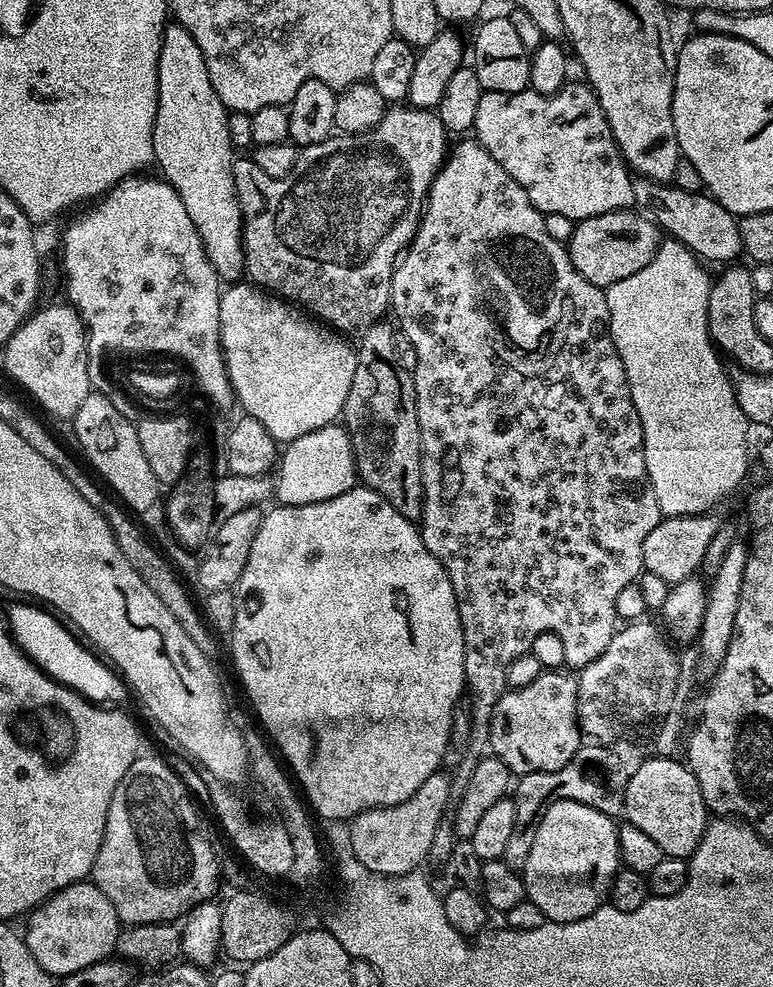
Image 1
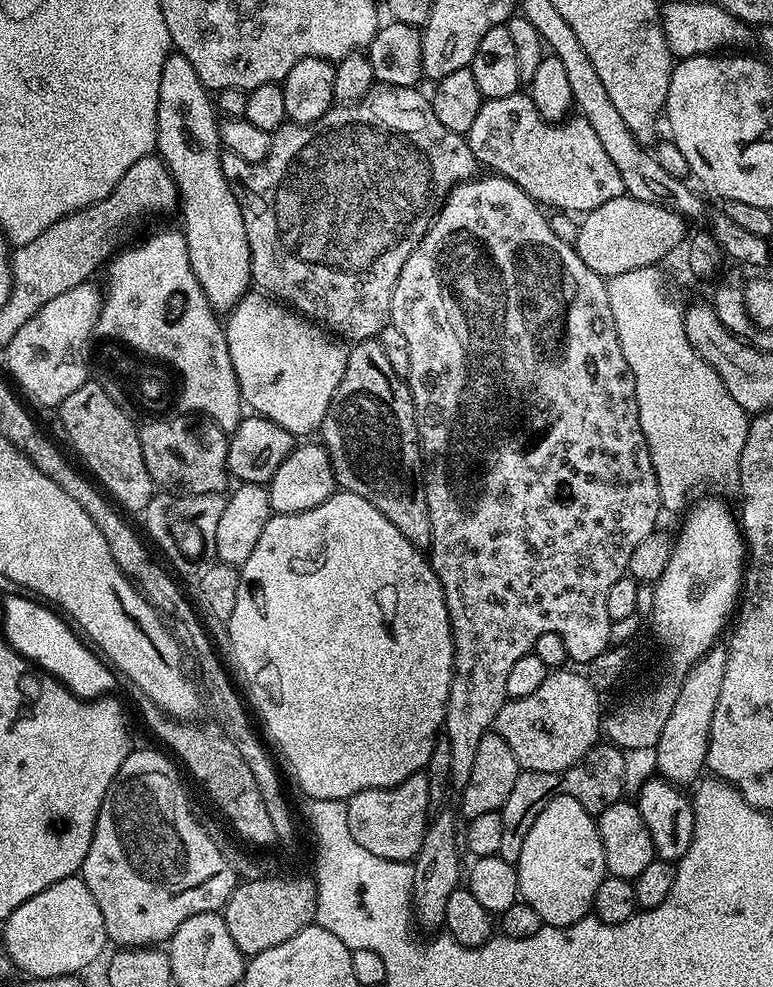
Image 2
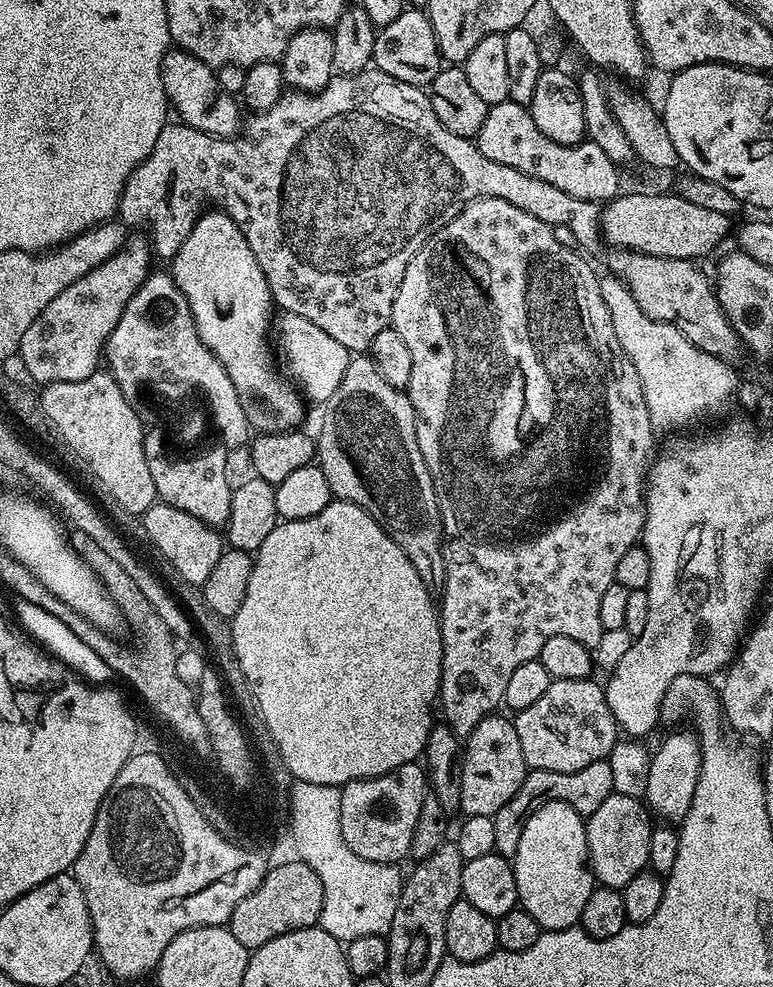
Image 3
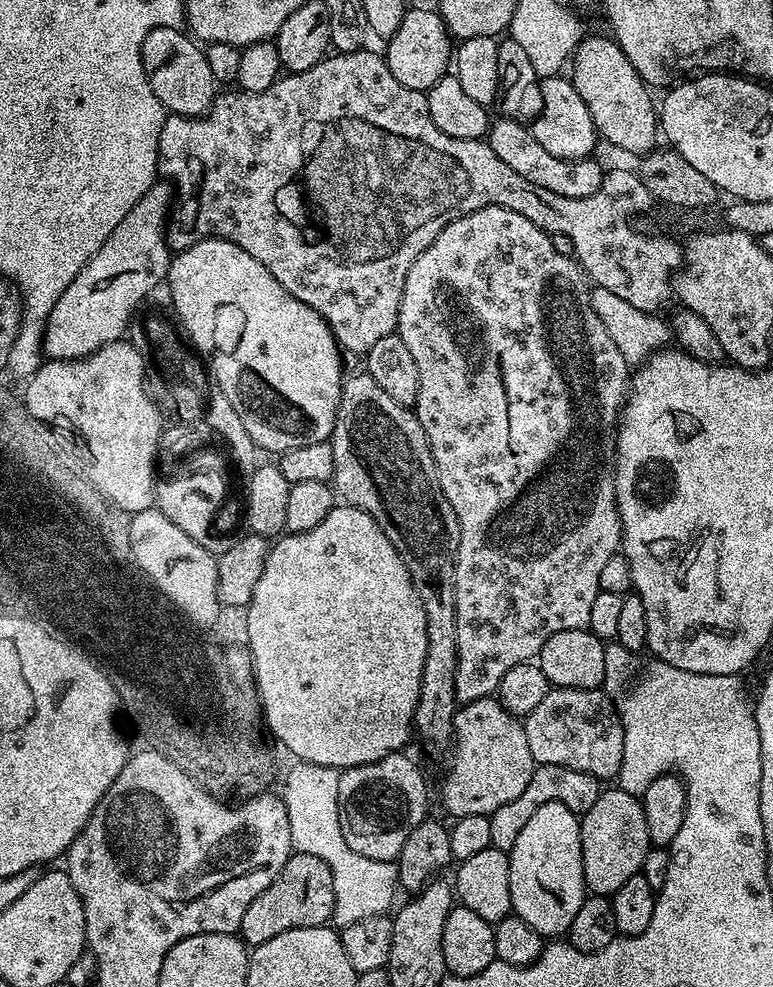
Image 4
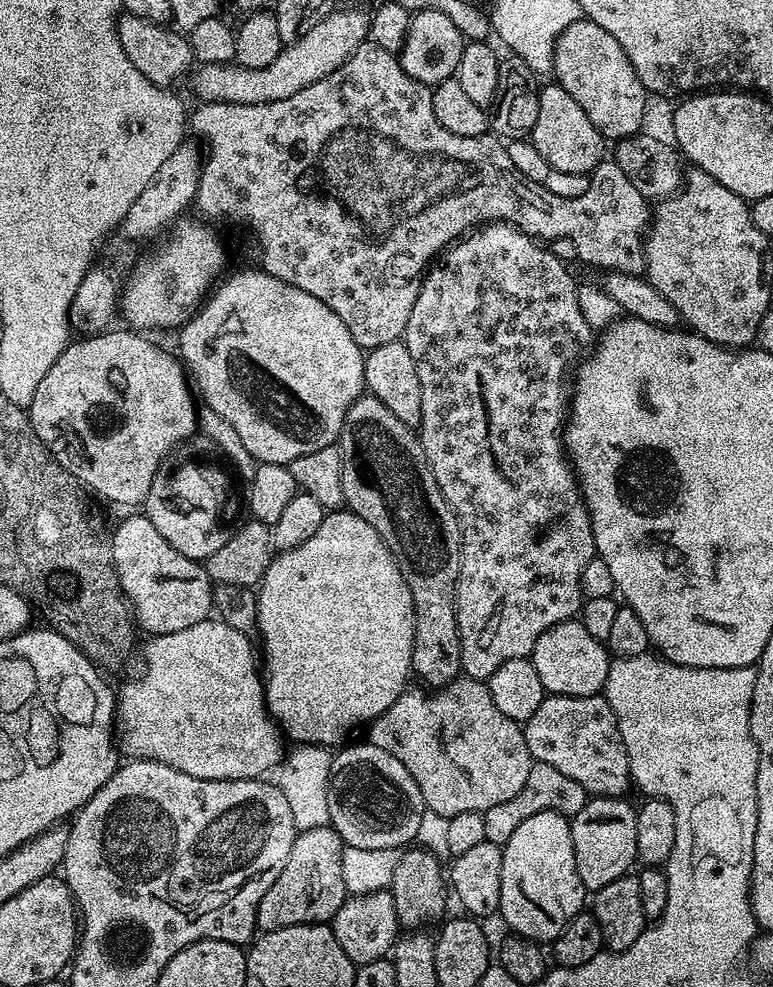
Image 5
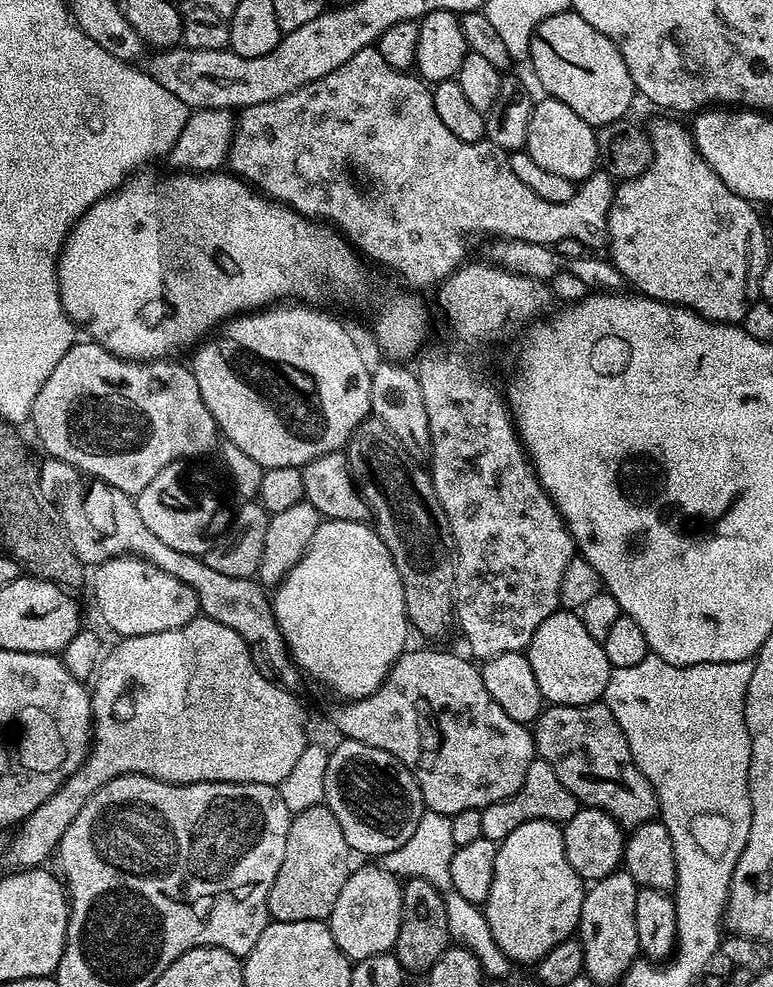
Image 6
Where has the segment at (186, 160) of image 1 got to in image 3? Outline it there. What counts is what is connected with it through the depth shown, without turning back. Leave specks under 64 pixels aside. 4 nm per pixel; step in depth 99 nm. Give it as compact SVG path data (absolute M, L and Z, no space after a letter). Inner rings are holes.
M205 211L194 222L186 242L182 242L182 250L178 250L178 254L172 257L170 275L190 306L190 314L202 342L206 342L208 349L222 362L226 374L230 374L230 382L234 382L234 390L238 390L238 402L242 402L242 410L246 410L249 425L260 434L299 429L303 425L300 423L304 420L305 401L287 379L284 381L276 377L276 368L272 365L273 349L270 347L274 301L266 282L266 274L262 266L258 266L254 250L250 250L250 242L246 242L242 230L238 230L238 226L225 212Z

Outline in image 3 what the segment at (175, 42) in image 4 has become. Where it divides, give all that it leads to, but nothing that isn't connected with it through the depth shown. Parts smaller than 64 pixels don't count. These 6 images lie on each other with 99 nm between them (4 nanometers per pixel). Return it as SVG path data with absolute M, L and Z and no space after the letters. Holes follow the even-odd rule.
M170 50L160 63L160 77L164 93L168 95L168 103L174 109L175 115L176 112L180 115L177 117L183 123L199 132L227 140L233 139L241 131L241 105L237 97L220 88L215 71L209 64L203 64L183 50Z

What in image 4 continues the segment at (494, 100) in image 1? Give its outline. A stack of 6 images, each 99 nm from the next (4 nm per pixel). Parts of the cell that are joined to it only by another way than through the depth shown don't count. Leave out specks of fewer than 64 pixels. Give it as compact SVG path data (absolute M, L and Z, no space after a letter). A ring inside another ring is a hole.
M496 118L491 121L486 143L492 147L494 154L514 170L514 174L522 174L526 182L534 186L542 186L542 190L550 190L550 194L562 194L562 198L590 198L598 186L602 186L605 165L600 165L596 158L586 160L563 160L554 158L540 145L538 138L534 138L528 124L520 124L516 120Z

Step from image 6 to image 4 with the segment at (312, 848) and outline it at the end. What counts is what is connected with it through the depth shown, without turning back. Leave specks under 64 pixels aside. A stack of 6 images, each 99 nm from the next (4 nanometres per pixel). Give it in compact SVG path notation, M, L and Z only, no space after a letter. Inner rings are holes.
M296 852L289 856L286 866L282 866L278 878L250 902L238 935L245 945L255 946L270 942L270 938L278 938L278 934L286 934L286 930L327 925L332 920L333 910L334 878L330 866L314 854Z

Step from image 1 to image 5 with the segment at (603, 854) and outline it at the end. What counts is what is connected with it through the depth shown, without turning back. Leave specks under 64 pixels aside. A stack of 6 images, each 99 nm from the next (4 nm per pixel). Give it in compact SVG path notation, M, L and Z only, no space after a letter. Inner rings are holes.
M557 812L534 814L534 818L526 818L526 822L510 834L502 847L499 919L504 919L515 935L525 936L527 940L556 940L568 921L573 920L586 904L586 889L578 878L574 862L569 817Z

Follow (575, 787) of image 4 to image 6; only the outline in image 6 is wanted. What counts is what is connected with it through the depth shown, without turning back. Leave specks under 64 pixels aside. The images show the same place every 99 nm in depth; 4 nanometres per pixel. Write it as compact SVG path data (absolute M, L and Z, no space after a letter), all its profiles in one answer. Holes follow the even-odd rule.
M539 758L532 761L530 770L526 772L526 778L520 789L508 800L499 800L490 806L480 809L482 814L482 837L486 840L505 840L518 826L522 826L531 820L549 820L563 826L581 807L579 800L562 786L558 774L554 774L554 766L550 762Z

